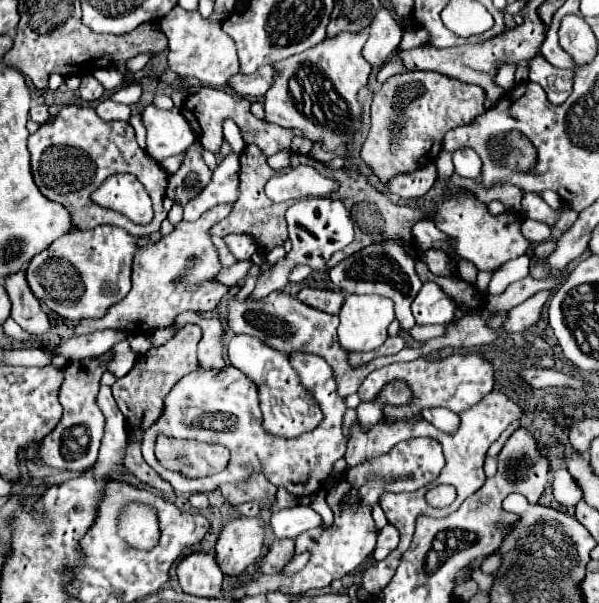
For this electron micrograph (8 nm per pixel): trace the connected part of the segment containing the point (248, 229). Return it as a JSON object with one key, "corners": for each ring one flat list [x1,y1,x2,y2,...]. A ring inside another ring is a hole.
{"corners":[[247,144,245,146,245,150,241,152,239,162,241,162,241,172,239,172,239,180,241,180,239,190,241,190,241,196,233,204,231,214,227,218,223,218,221,222,217,222,211,228,211,234,217,234,217,236,229,236,229,234,245,234,245,236,251,236,257,242,257,250,263,256,267,256,273,248,285,244,285,240,288,238,285,212,295,202,290,200,277,204,271,202,265,196,263,186,265,186,267,178,271,174,275,174,275,170,267,164,267,156,255,144]]}

